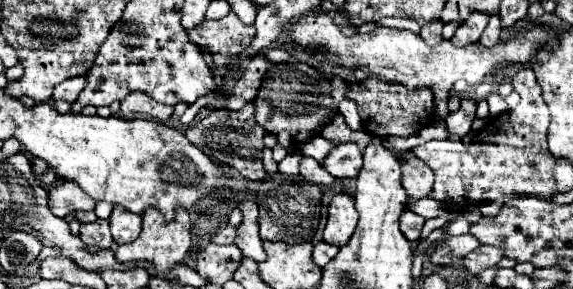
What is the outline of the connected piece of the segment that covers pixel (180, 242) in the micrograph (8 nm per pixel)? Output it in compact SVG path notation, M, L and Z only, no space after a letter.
M149 208L143 212L143 228L141 234L137 236L137 240L133 240L131 244L123 244L117 248L115 258L119 262L131 262L131 260L145 260L155 264L155 268L159 272L167 272L171 270L177 262L181 262L185 258L185 254L191 250L191 220L187 210L177 208L177 214L171 222L165 220L165 216L157 210L157 208Z

